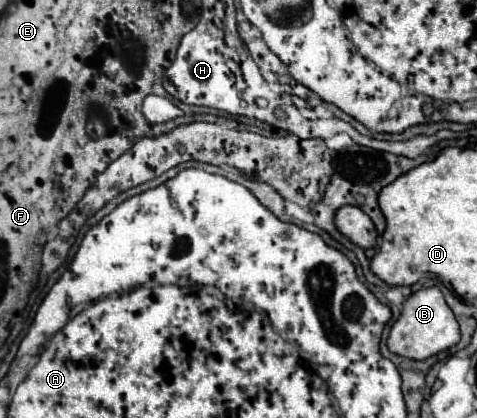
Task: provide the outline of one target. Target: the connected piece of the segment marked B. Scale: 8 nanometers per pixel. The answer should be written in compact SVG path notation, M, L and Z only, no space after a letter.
M424 287L410 295L402 307L398 321L392 325L388 335L388 349L408 359L428 359L440 351L450 349L460 341L460 329L454 313L444 301L438 287Z

